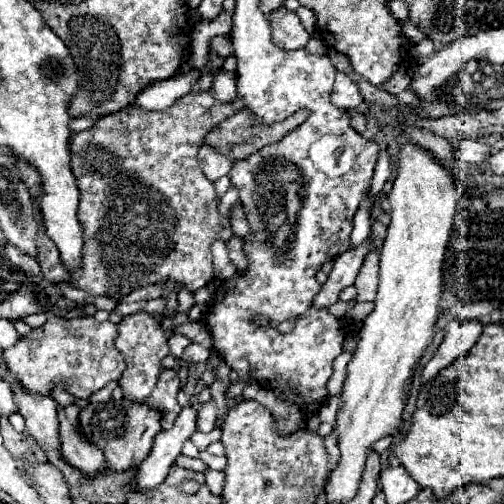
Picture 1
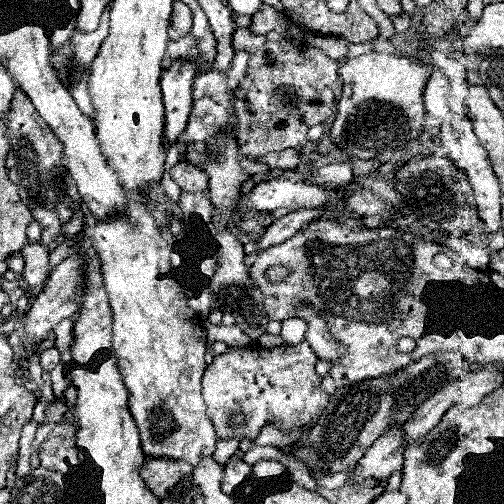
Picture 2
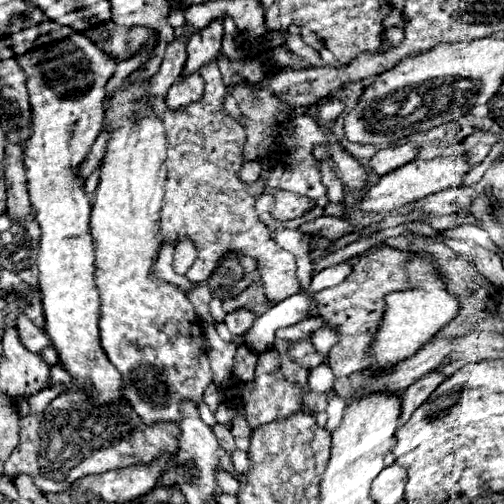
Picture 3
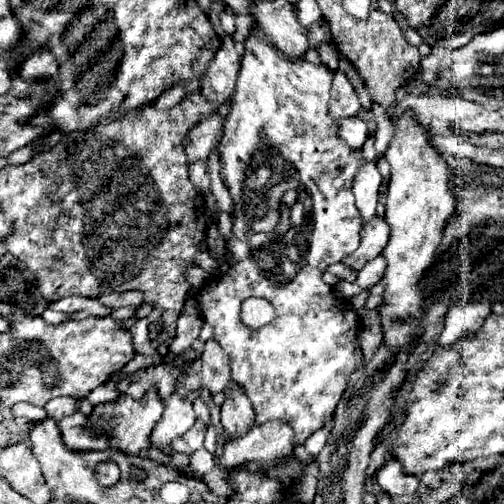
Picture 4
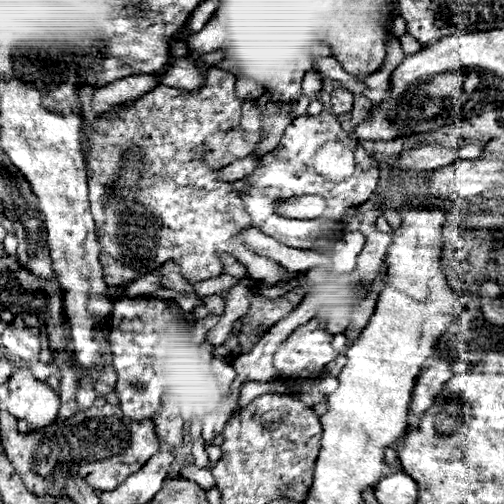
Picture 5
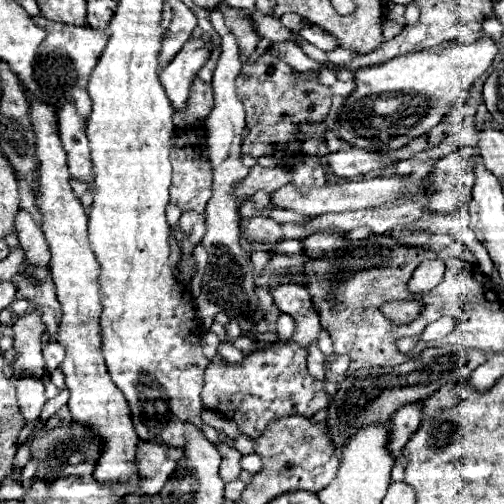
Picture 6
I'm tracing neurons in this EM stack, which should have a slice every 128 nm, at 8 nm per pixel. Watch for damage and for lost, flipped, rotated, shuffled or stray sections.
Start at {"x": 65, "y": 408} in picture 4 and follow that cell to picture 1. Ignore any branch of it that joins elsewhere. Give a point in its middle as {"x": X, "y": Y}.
{"x": 63, "y": 399}

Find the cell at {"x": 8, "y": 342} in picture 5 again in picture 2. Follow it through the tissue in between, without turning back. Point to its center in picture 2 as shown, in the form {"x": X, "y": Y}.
{"x": 50, "y": 359}

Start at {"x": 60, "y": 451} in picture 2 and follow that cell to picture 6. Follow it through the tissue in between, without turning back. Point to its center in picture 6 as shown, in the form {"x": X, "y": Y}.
{"x": 63, "y": 447}

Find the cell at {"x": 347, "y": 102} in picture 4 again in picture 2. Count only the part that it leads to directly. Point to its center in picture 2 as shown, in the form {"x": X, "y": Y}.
{"x": 296, "y": 80}

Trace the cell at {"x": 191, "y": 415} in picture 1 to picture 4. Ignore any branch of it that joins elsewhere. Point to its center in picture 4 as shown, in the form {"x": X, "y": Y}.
{"x": 178, "y": 416}

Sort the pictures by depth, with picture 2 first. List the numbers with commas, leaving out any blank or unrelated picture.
2, 6, 3, 5, 1, 4

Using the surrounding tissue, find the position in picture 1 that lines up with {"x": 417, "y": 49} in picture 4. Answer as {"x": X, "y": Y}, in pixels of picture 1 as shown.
{"x": 423, "y": 43}

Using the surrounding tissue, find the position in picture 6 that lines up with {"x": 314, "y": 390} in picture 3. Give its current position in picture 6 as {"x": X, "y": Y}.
{"x": 317, "y": 386}

